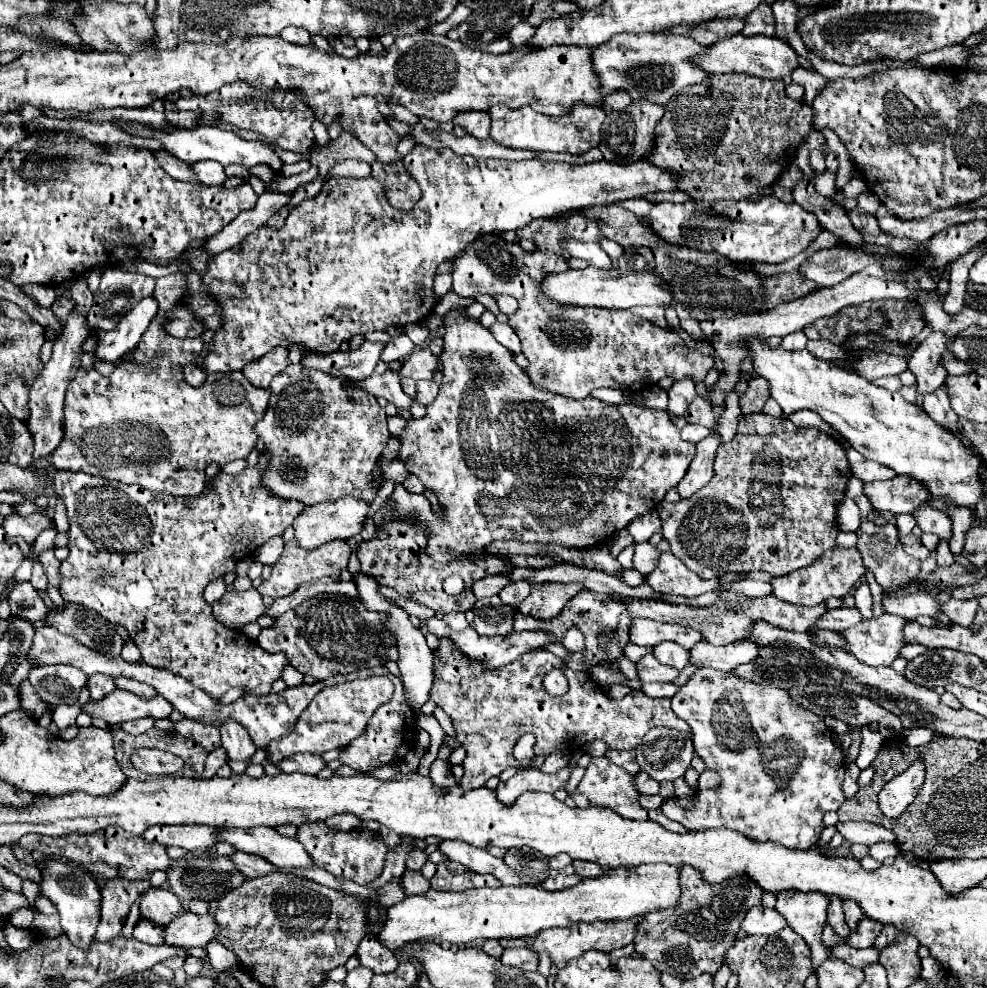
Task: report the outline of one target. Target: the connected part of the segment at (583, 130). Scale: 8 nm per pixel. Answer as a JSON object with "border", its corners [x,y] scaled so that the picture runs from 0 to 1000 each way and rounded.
{"border":[[[586,102],[581,111],[570,117],[554,117],[546,115],[536,107],[520,113],[510,107],[497,109],[497,140],[516,150],[544,152],[544,154],[576,154],[576,156],[593,156],[599,150],[605,150],[609,144],[609,126],[614,119],[610,109],[596,107]]]}

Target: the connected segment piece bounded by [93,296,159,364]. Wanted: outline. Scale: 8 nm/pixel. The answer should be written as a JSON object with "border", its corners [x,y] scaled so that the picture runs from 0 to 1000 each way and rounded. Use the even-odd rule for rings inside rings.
{"border":[[[155,300],[149,304],[143,304],[137,312],[133,312],[133,316],[129,316],[121,324],[117,334],[100,338],[98,352],[94,356],[96,364],[117,368],[125,358],[135,354],[137,348],[143,344],[145,336],[149,334],[151,326],[157,322],[159,314],[161,314],[161,310]]]}

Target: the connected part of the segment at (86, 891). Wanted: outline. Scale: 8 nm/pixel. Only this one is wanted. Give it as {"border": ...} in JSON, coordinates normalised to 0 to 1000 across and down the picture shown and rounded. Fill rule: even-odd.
{"border":[[[50,870],[48,872],[48,881],[44,881],[44,907],[48,907],[58,919],[60,919],[60,927],[62,927],[62,939],[64,945],[68,945],[68,949],[72,951],[72,955],[76,955],[82,962],[90,962],[94,947],[96,947],[96,939],[100,933],[100,919],[102,919],[102,903],[98,899],[98,895],[90,889],[90,885],[58,872],[58,870]]]}

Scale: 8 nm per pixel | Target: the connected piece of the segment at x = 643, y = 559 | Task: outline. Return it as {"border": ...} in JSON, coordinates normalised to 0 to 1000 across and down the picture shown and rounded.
{"border":[[[649,549],[649,551],[643,551],[643,563],[641,563],[641,575],[645,579],[649,579],[651,583],[656,583],[658,579],[664,577],[668,569],[668,557],[658,551],[658,549]]]}

